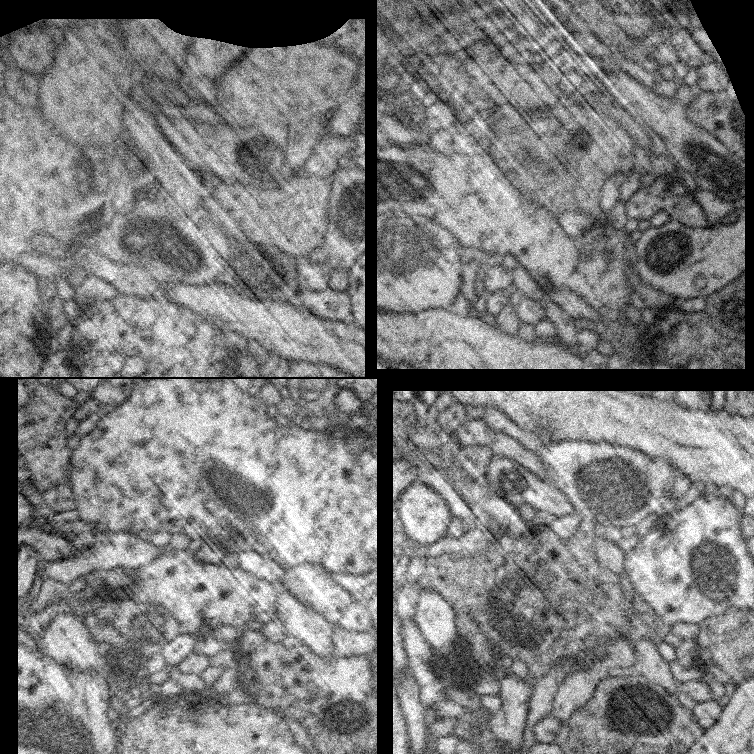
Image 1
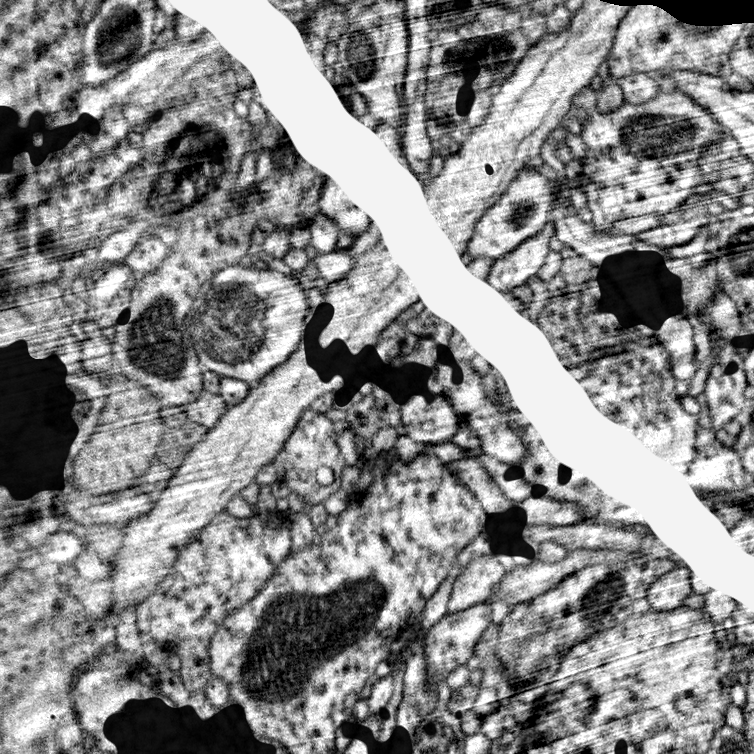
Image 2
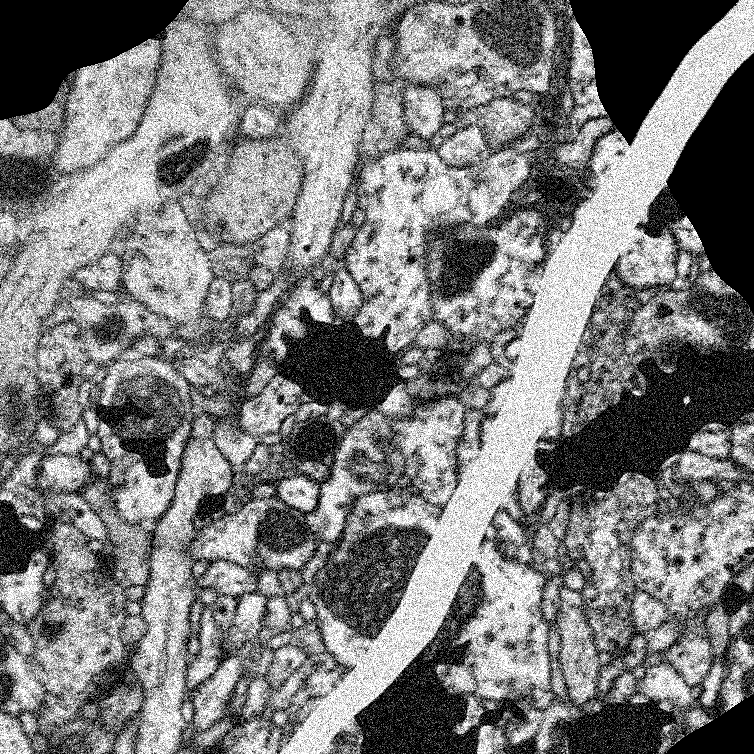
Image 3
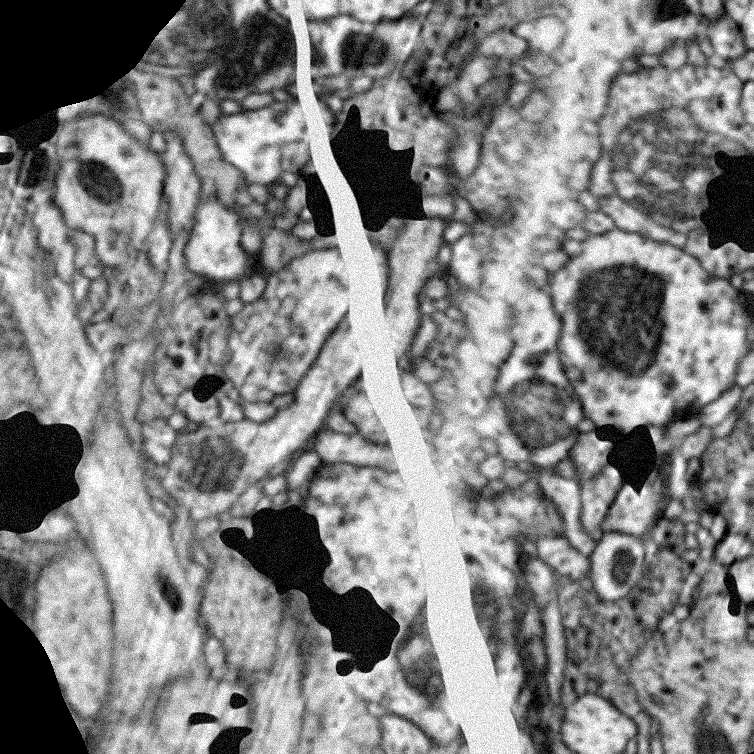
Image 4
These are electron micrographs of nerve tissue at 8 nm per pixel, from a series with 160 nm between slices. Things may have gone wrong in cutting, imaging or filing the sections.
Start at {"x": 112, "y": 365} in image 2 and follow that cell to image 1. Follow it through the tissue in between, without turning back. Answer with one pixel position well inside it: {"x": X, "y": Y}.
{"x": 330, "y": 151}

